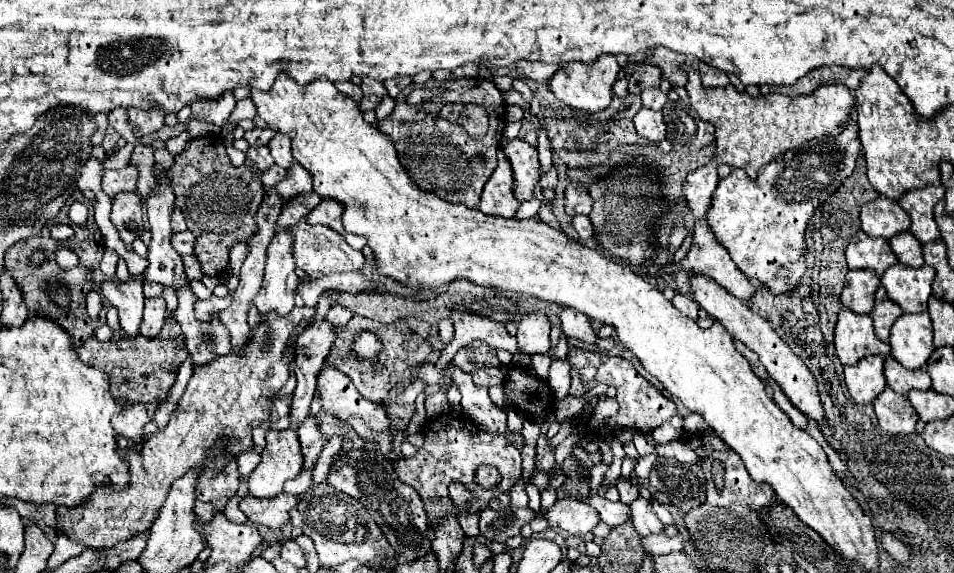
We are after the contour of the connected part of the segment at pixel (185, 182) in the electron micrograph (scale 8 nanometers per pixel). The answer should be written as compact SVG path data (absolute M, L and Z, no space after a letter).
M215 135L191 139L183 153L175 157L171 169L167 169L177 197L175 205L183 211L189 231L195 235L195 255L205 275L221 275L229 267L229 249L249 239L253 225L247 225L245 219L251 219L261 205L261 175L263 171L249 159L241 167L235 167L225 153L223 141L215 139Z

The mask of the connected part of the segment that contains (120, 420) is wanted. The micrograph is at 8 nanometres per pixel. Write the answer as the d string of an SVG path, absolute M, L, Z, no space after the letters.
M141 405L139 409L125 409L119 415L113 417L113 429L119 435L129 437L133 443L141 443L143 437L143 427L153 421L153 415L147 411L145 405Z

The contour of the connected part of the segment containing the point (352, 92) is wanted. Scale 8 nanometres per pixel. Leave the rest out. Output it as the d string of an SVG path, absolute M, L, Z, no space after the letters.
M343 81L343 83L337 83L337 89L339 89L341 93L345 93L347 97L355 99L357 103L361 103L361 99L363 99L363 93L361 93L361 87L359 87L359 85L355 85L353 81Z

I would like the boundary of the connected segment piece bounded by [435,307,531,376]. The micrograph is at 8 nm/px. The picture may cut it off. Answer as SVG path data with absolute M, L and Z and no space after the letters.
M465 307L455 309L451 319L455 325L455 339L441 351L435 364L440 373L450 375L447 369L449 362L461 347L469 345L471 341L483 341L483 343L491 345L493 349L509 351L513 355L515 365L521 365L521 367L531 365L531 355L519 351L517 339L511 337L503 325L497 325L497 321L489 321L487 317L477 317L477 315L469 313Z

